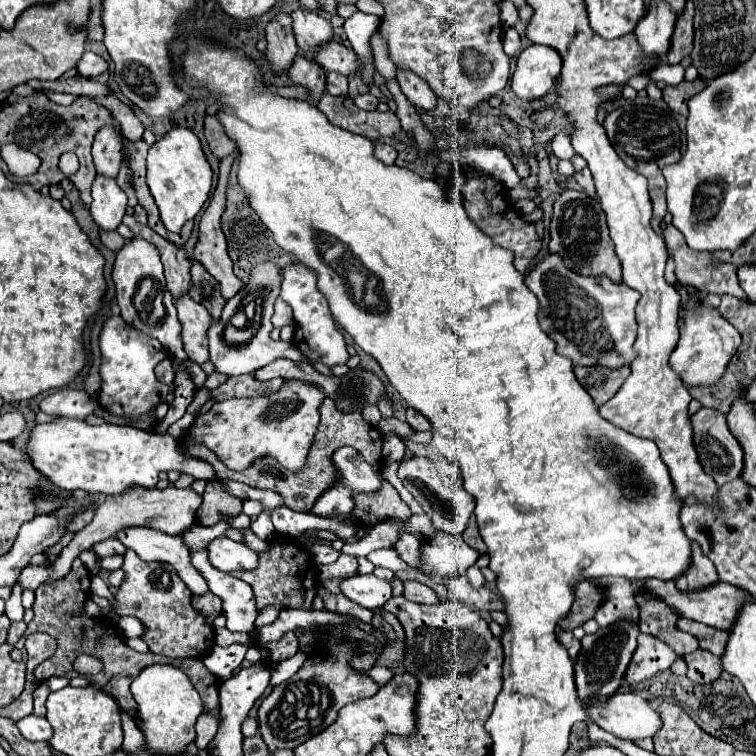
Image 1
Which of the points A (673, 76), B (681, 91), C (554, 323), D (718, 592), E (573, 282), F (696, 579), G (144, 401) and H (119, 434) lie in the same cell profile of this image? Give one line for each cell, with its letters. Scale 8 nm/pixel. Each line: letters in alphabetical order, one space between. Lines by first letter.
A
B
C E
D
F
G
H

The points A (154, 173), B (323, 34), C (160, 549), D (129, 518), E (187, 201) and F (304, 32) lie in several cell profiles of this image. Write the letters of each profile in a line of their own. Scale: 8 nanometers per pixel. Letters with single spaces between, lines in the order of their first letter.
A E
B F
C
D

